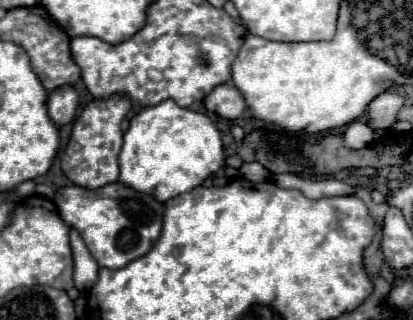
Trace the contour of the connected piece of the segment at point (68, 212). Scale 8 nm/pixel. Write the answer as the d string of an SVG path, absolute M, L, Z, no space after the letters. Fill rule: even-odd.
M120 182L90 190L76 184L64 186L56 192L54 202L60 218L82 236L86 248L100 268L124 268L128 262L144 256L160 236L164 204L148 194L140 194Z

